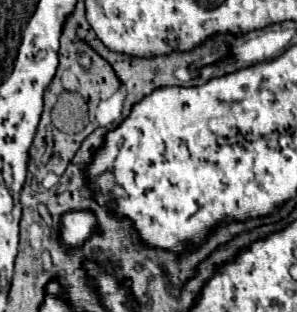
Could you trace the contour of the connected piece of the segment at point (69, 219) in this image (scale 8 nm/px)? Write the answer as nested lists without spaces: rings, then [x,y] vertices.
[[[68,212],[62,216],[62,242],[66,248],[82,246],[94,232],[96,218],[92,212]]]

